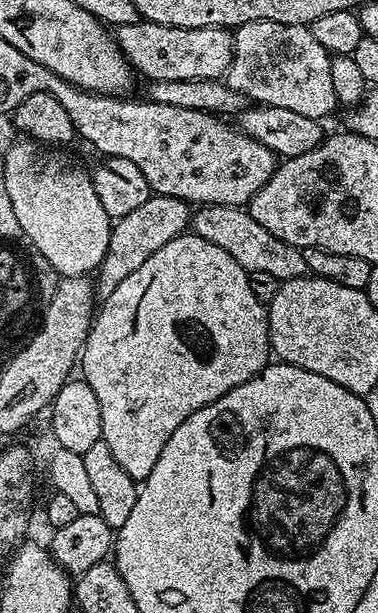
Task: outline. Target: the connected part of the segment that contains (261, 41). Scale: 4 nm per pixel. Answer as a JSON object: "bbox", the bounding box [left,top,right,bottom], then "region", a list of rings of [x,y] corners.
{"bbox":[224,21,339,120],"region":[[[248,21],[240,25],[234,32],[234,56],[230,68],[226,70],[224,82],[233,90],[238,90],[250,101],[263,107],[279,107],[292,109],[292,113],[301,113],[304,117],[325,120],[325,115],[330,115],[334,107],[339,106],[336,93],[332,90],[332,65],[330,56],[312,37],[309,26],[297,23],[288,25],[280,21]]]}

